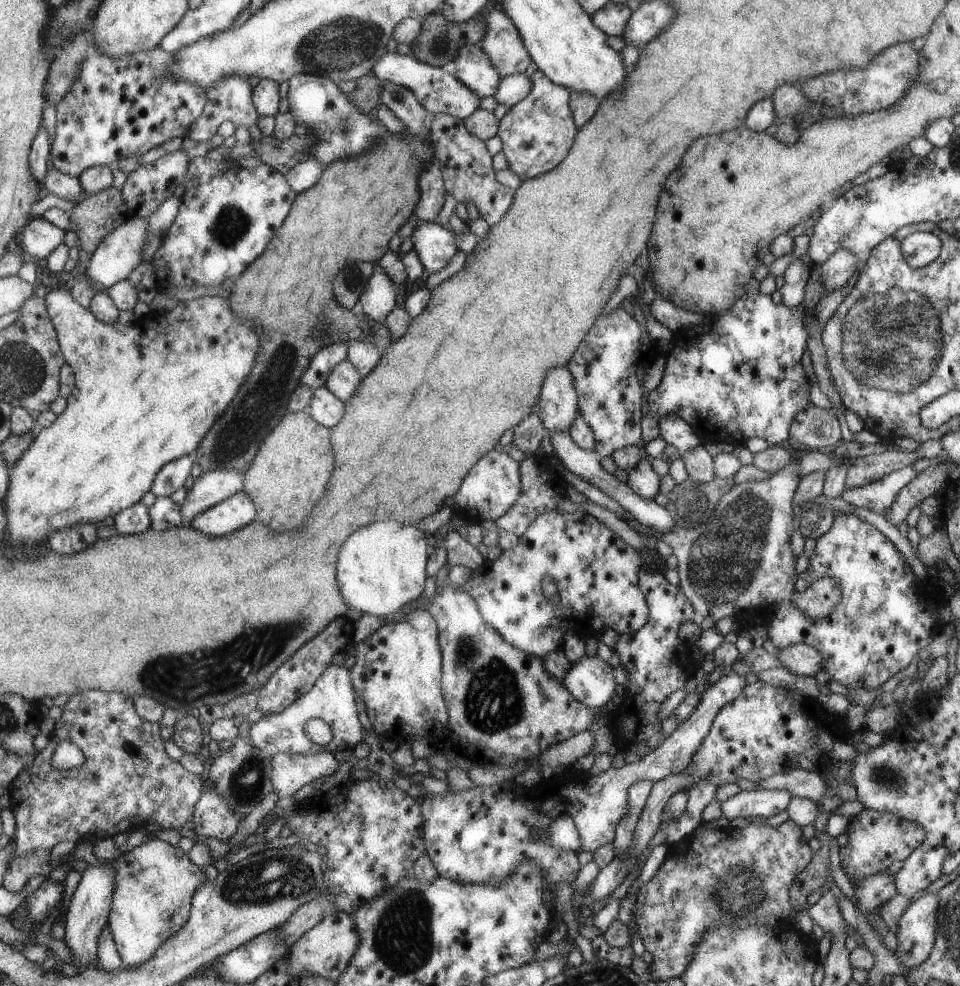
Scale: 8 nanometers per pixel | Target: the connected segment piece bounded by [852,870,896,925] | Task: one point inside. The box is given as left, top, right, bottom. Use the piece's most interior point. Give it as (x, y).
(870, 892)

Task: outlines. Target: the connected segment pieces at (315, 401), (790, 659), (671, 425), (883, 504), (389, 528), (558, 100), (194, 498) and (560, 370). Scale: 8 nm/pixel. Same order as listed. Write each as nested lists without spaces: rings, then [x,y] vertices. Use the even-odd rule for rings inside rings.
[[[321,386],[314,389],[313,398],[310,400],[307,410],[315,422],[331,428],[341,420],[344,413],[344,403]]]
[[[797,643],[784,649],[777,649],[775,654],[783,668],[795,675],[815,676],[823,671],[824,660],[821,653],[811,645]]]
[[[663,415],[658,420],[659,436],[667,445],[674,446],[679,454],[701,444],[698,436],[692,428],[682,419],[675,415]]]
[[[903,467],[883,475],[879,480],[870,482],[862,487],[844,488],[840,496],[847,504],[884,515],[893,504],[894,496],[916,474],[910,467]]]
[[[375,522],[367,528],[359,528],[347,544],[343,544],[343,554],[337,558],[337,582],[340,595],[346,600],[347,606],[355,608],[362,614],[372,616],[389,616],[400,610],[405,602],[415,600],[423,590],[425,580],[425,534],[411,526],[397,526],[397,522]]]
[[[539,69],[528,77],[531,81],[528,95],[508,108],[498,122],[496,134],[501,139],[502,152],[508,162],[508,168],[518,174],[521,180],[539,176],[557,167],[569,154],[577,134],[573,110],[569,105],[570,90],[563,85],[556,85]]]
[[[234,468],[203,471],[195,479],[181,506],[185,526],[191,526],[198,514],[243,491],[246,487],[246,472]]]
[[[565,365],[547,371],[534,407],[548,432],[569,434],[568,428],[578,416],[578,404],[573,377]]]

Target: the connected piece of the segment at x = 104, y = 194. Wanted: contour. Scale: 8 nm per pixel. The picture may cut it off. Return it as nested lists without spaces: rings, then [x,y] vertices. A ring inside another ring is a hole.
[[[106,188],[75,205],[70,211],[83,250],[93,254],[103,239],[125,224],[132,214],[121,188]]]

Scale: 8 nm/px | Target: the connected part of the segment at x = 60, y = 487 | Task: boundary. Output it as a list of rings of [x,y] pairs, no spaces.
[[[61,287],[50,292],[44,292],[44,295],[48,311],[58,332],[66,362],[74,370],[75,384],[72,393],[68,397],[65,412],[58,415],[58,419],[51,426],[42,429],[37,434],[32,446],[23,453],[23,456],[16,462],[14,469],[11,471],[9,488],[3,500],[8,523],[2,539],[6,539],[13,546],[22,546],[29,550],[31,550],[31,546],[35,546],[35,544],[39,544],[43,540],[49,540],[53,533],[87,523],[95,523],[100,526],[107,516],[115,518],[122,510],[141,502],[143,496],[152,490],[159,471],[171,461],[194,454],[210,428],[220,416],[223,416],[231,401],[238,395],[245,379],[252,373],[262,340],[258,329],[255,330],[254,326],[243,323],[241,318],[235,314],[232,301],[229,298],[215,295],[209,294],[198,299],[178,302],[171,311],[138,318],[131,326],[119,323],[107,324],[99,320],[98,316],[95,316],[95,313],[90,308],[79,304],[75,300],[72,289],[67,290],[66,287]]]

